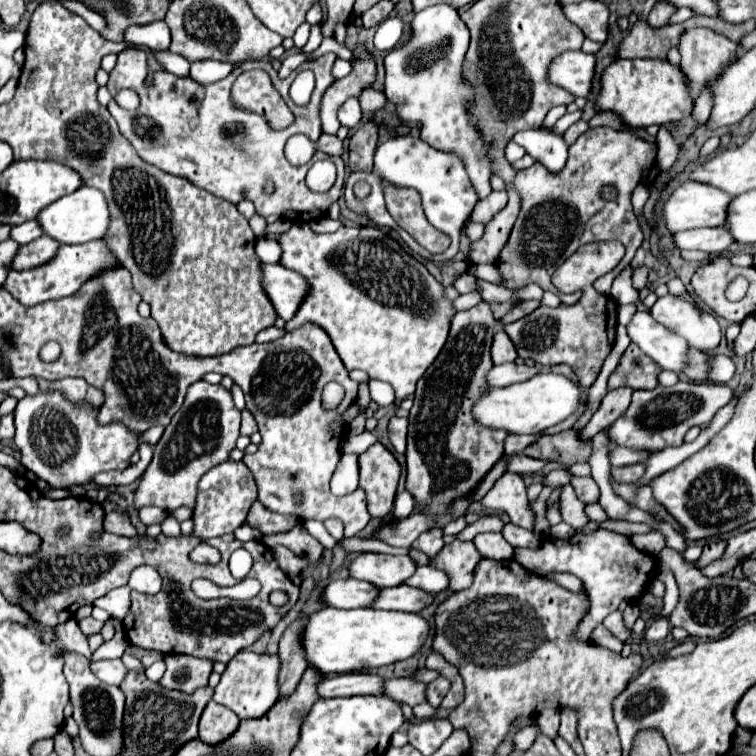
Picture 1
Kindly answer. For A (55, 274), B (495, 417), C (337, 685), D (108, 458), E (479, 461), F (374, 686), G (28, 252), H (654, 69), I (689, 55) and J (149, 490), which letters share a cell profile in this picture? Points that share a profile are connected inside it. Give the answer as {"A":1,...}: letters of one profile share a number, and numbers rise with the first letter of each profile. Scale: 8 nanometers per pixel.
{"A":1,"B":2,"C":3,"D":4,"E":5,"F":3,"G":6,"H":7,"I":8,"J":9}

